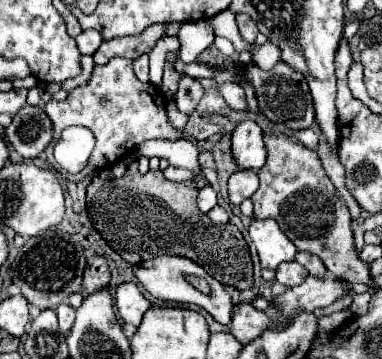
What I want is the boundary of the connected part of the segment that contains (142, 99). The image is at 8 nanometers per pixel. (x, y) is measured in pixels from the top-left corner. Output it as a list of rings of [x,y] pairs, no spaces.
[[[112,58],[104,66],[96,66],[92,80],[86,86],[74,88],[64,102],[50,100],[44,106],[44,112],[54,124],[54,136],[72,124],[84,124],[96,138],[90,162],[82,172],[68,174],[60,170],[60,174],[68,180],[82,180],[90,172],[110,168],[116,160],[134,152],[146,140],[180,140],[178,130],[174,130],[166,116],[164,94],[152,84],[140,82],[134,76],[132,60],[128,58]]]

